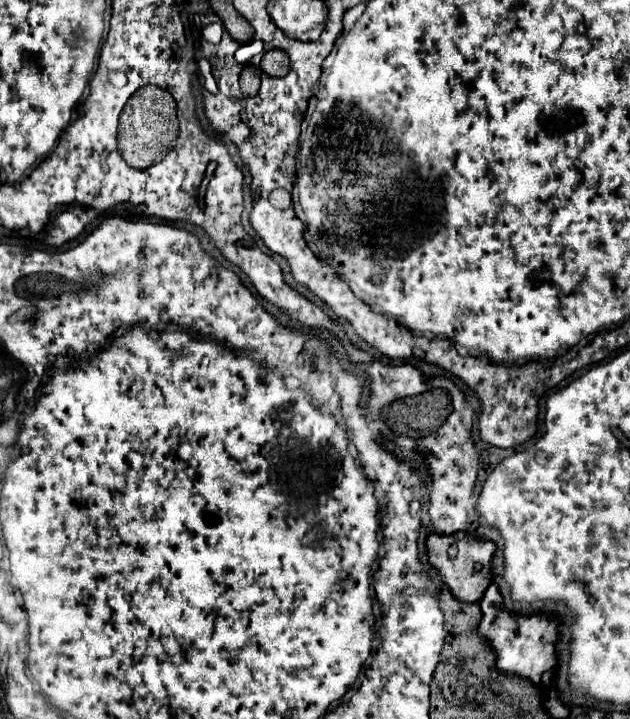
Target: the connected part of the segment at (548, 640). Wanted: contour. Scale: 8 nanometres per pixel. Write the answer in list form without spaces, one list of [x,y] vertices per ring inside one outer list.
[[[488,587],[482,601],[482,621],[478,625],[480,639],[488,641],[488,645],[496,653],[496,669],[502,675],[514,675],[520,679],[526,679],[530,683],[540,683],[544,673],[554,667],[554,641],[556,641],[556,623],[548,617],[514,617],[510,613],[504,613],[500,593],[496,587]]]

